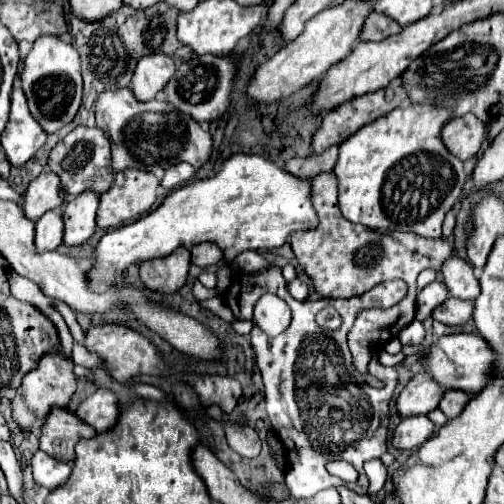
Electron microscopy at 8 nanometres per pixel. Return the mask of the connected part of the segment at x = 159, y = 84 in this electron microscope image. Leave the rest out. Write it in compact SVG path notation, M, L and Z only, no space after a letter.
M150 54L146 58L140 58L132 78L134 96L140 102L152 100L158 92L164 90L164 86L174 76L174 72L176 72L176 64L166 54Z

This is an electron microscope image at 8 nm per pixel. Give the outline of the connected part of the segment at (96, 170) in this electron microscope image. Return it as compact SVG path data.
M76 126L50 152L48 166L50 166L50 170L54 170L60 176L62 188L70 196L80 194L82 190L94 190L96 194L104 194L112 186L112 178L114 178L112 176L112 166L110 166L110 140L96 126L92 126L92 128Z

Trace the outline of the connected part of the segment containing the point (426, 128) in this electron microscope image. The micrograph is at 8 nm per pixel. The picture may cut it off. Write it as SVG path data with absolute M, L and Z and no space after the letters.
M406 104L366 124L354 136L342 142L334 174L338 176L338 202L344 218L370 230L398 230L414 232L424 238L440 238L444 216L462 196L462 188L468 180L464 162L448 152L440 136L442 126L450 118L452 108L442 108L436 104Z

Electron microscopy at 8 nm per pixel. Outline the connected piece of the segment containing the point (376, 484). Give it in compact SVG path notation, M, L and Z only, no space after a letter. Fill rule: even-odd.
M370 460L370 462L366 462L364 470L366 470L368 478L370 478L370 486L368 486L366 494L376 496L382 490L384 482L386 482L386 466L380 460Z

